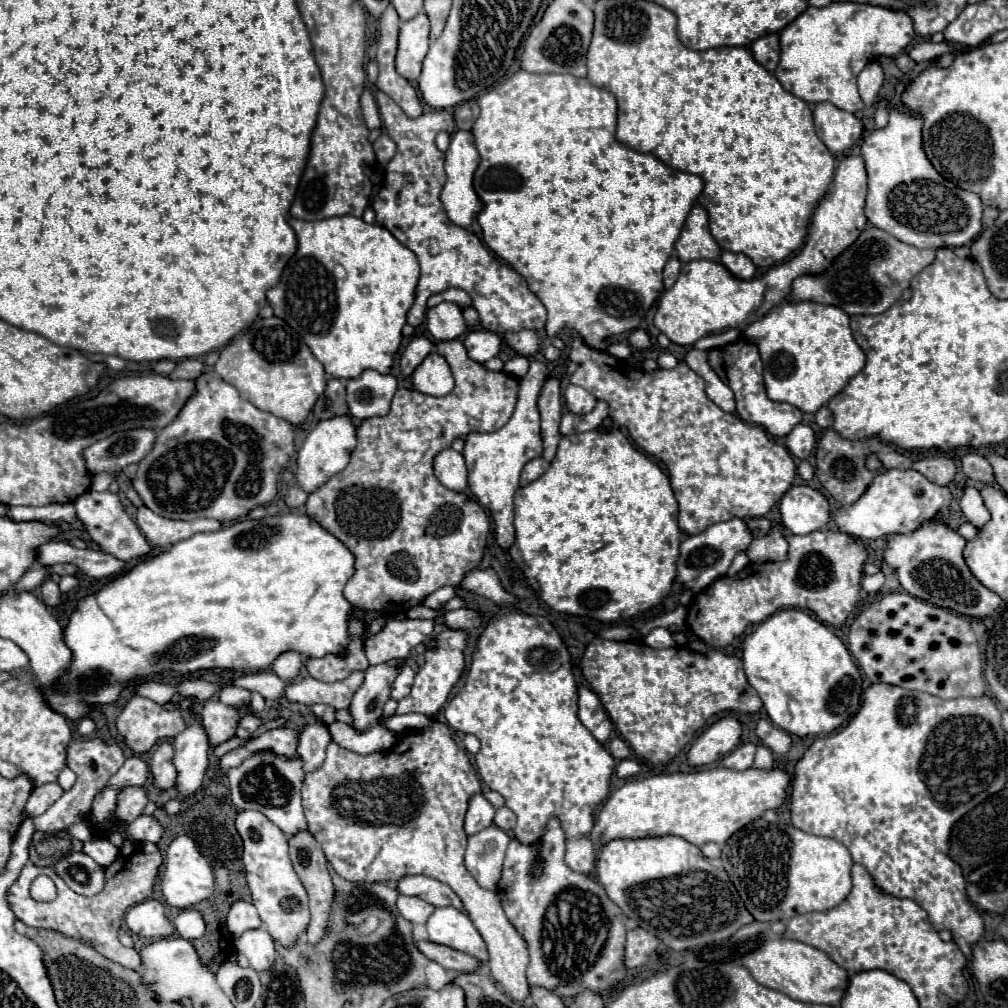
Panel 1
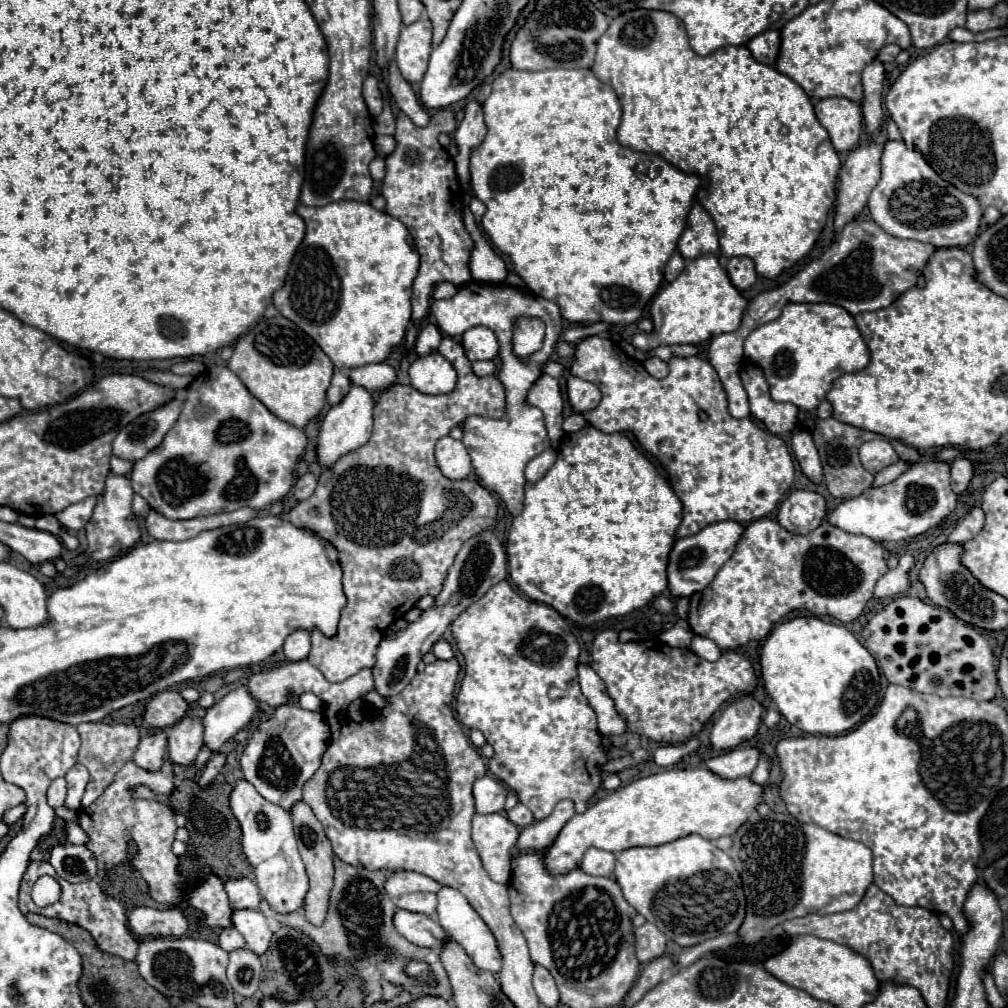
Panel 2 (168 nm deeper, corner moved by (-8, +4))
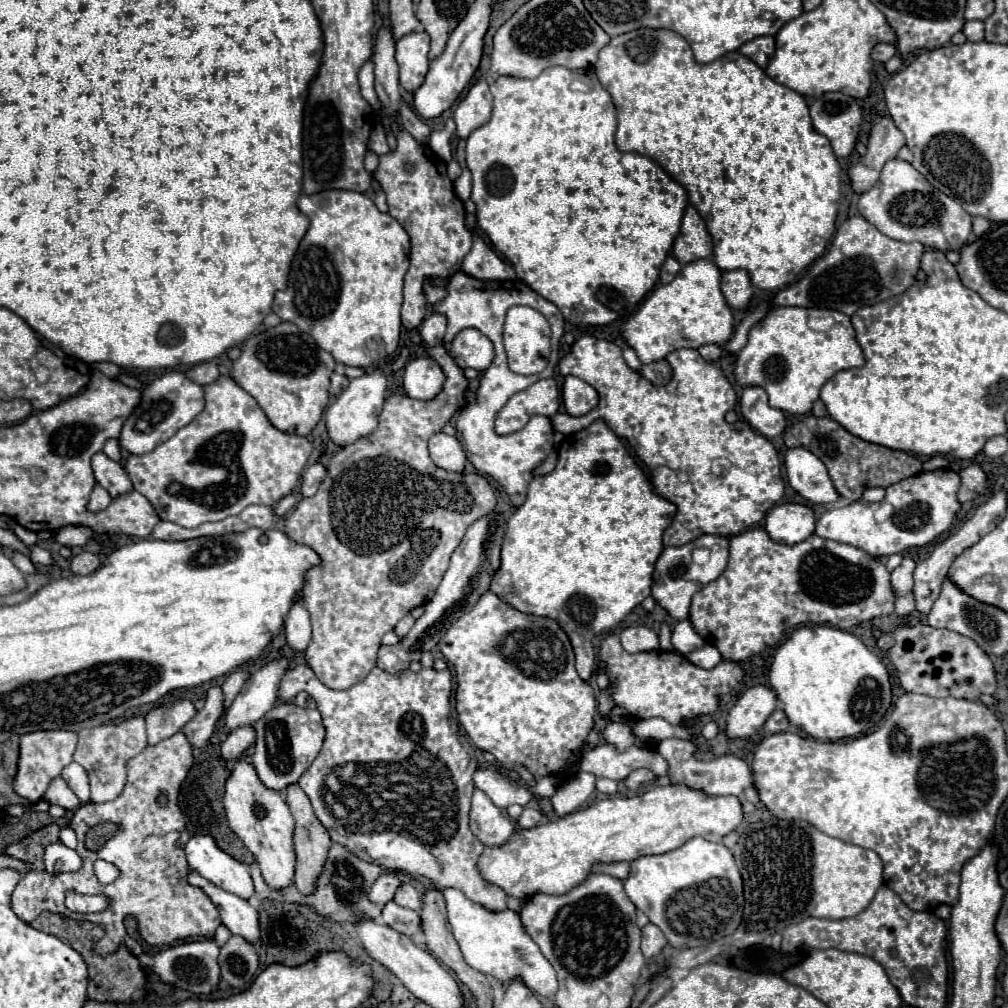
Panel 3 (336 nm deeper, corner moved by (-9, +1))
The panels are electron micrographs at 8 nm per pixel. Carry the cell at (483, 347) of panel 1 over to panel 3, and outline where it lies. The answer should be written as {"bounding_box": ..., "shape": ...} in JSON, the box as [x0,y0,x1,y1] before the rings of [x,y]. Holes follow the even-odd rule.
{"bounding_box":[450,328,494,372],"shape":[[[466,328],[452,340],[450,356],[460,368],[474,368],[478,372],[484,372],[494,360],[494,346],[482,332]]]}

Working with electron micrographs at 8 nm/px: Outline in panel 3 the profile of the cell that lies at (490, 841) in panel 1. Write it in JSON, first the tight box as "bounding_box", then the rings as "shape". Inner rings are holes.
{"bounding_box":[470,788,514,846],"shape":[[[476,788],[470,808],[470,830],[482,844],[494,846],[504,844],[514,834],[514,824],[482,790]]]}

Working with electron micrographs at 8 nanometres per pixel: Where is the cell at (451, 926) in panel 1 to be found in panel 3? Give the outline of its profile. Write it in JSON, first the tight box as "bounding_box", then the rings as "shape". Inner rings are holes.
{"bounding_box":[442,888,558,996],"shape":[[[442,888],[442,894],[446,898],[452,932],[460,944],[464,960],[472,968],[490,974],[500,982],[510,982],[514,978],[520,978],[530,990],[538,992],[540,996],[556,994],[558,990],[556,972],[550,966],[550,962],[544,958],[544,954],[538,950],[538,944],[526,934],[526,928],[522,926],[518,912],[488,910],[482,904],[468,900],[456,888]]]}

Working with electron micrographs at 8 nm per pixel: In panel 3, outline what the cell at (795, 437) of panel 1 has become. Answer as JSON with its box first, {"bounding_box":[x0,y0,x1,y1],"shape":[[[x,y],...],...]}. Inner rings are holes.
{"bounding_box":[784,448,840,504],"shape":[[[790,448],[784,456],[784,468],[790,486],[812,504],[832,504],[840,500],[826,466],[804,448]]]}

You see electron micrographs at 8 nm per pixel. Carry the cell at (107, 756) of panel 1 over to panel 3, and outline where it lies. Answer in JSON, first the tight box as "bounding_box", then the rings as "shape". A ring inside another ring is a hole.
{"bounding_box":[74,716,148,802],"shape":[[[142,716],[128,718],[120,724],[102,724],[96,728],[78,732],[78,746],[74,752],[74,762],[82,764],[90,776],[92,802],[114,800],[126,784],[126,762],[140,754],[148,746],[146,742],[146,724]]]}

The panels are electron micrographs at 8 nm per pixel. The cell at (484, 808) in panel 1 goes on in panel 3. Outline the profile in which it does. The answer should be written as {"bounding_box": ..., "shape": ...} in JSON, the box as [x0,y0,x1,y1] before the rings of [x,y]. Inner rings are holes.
{"bounding_box":[474,768,536,808],"shape":[[[478,768],[474,772],[474,784],[476,788],[480,788],[482,792],[486,792],[490,796],[490,800],[498,806],[498,808],[508,808],[510,804],[520,804],[526,806],[532,800],[536,800],[534,792],[524,788],[522,784],[514,782],[512,778],[500,774],[498,770],[490,770],[490,768]]]}

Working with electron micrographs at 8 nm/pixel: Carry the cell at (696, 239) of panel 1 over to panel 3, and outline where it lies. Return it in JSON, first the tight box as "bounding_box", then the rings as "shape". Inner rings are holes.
{"bounding_box":[672,206,712,264],"shape":[[[688,206],[684,212],[680,232],[672,246],[672,254],[680,264],[712,256],[712,238],[708,236],[704,220],[694,206]]]}

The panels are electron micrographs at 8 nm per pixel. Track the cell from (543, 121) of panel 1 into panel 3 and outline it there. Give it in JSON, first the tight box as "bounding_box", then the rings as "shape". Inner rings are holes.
{"bounding_box":[466,66,688,326],"shape":[[[552,66],[546,68],[538,78],[534,80],[522,80],[512,76],[500,76],[492,86],[490,92],[494,96],[494,108],[492,116],[486,124],[476,128],[468,136],[466,144],[466,166],[472,172],[472,200],[476,204],[476,218],[478,226],[488,234],[492,246],[506,256],[508,262],[512,262],[518,278],[526,282],[534,292],[538,292],[542,298],[558,306],[562,316],[572,324],[590,324],[590,326],[602,326],[616,320],[622,320],[630,316],[640,300],[654,288],[658,282],[660,266],[668,256],[668,250],[672,248],[672,242],[680,230],[684,208],[688,206],[688,194],[686,190],[674,182],[656,162],[652,162],[646,156],[632,154],[632,152],[620,152],[614,144],[616,134],[616,108],[612,104],[610,94],[602,88],[598,82],[594,70],[570,70],[564,66]]]}

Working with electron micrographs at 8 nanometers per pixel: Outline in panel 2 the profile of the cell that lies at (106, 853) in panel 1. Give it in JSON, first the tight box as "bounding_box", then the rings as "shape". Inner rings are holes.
{"bounding_box":[67,823,89,845],"shape":[[[67,823],[67,841],[75,845],[87,845],[89,837],[77,823]]]}

